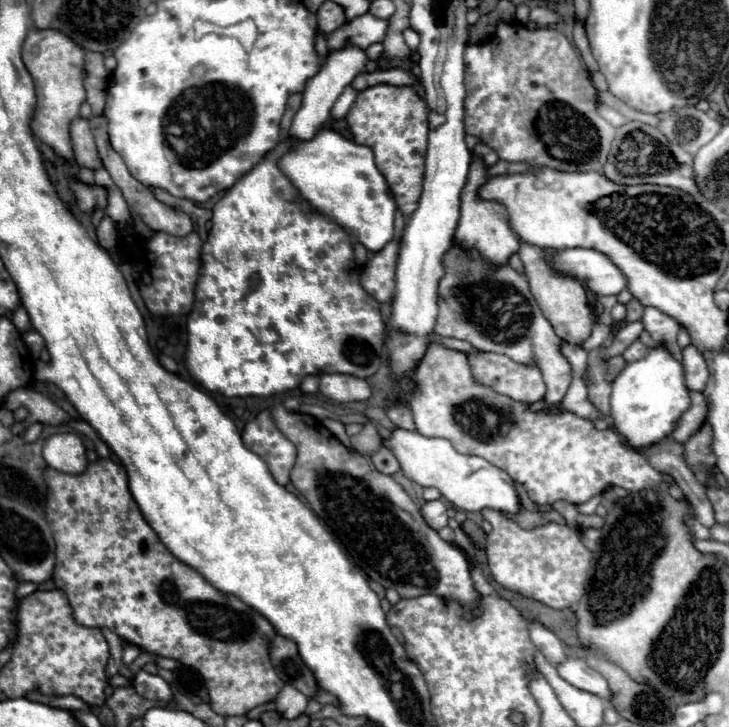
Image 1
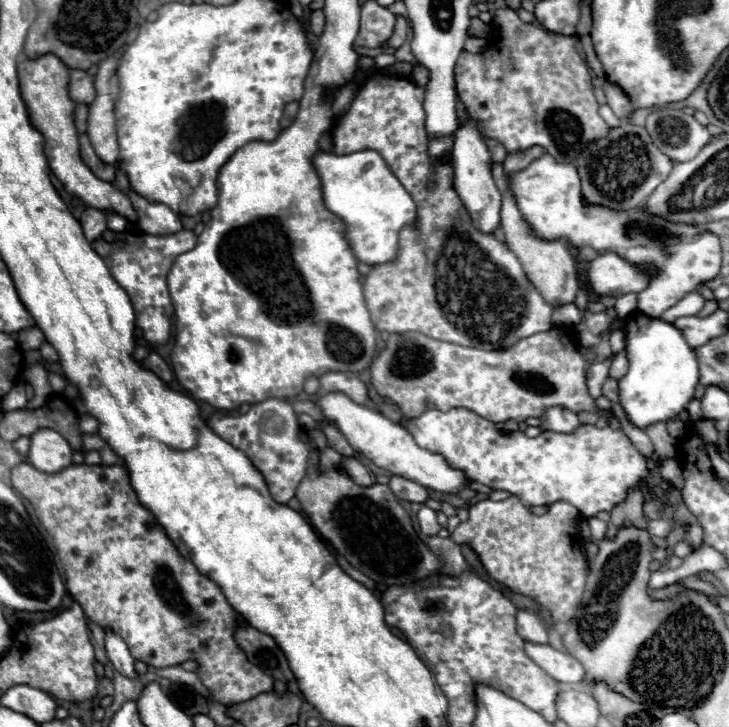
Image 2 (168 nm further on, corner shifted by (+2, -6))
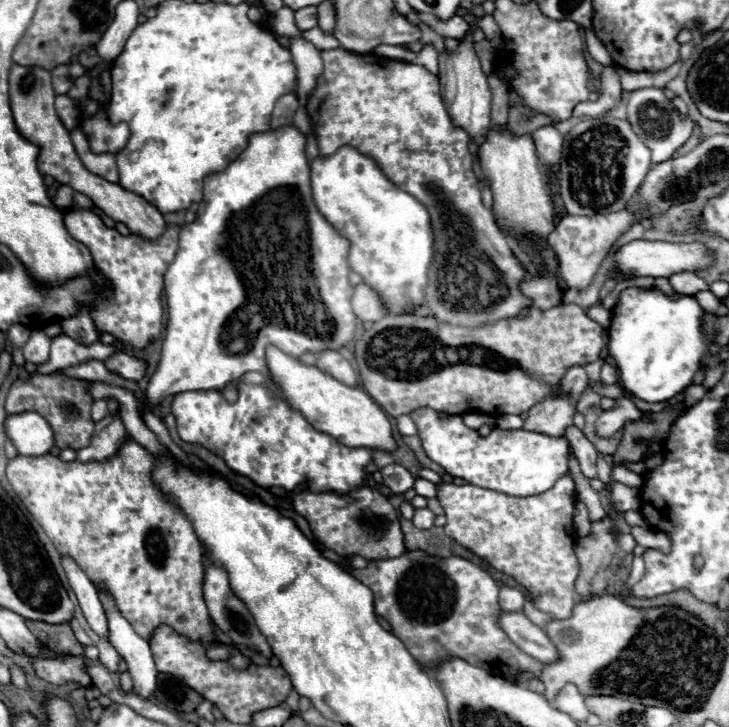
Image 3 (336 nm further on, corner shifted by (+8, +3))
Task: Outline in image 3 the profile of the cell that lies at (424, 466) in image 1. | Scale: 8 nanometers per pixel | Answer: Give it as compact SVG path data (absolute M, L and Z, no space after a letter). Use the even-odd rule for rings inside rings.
M276 347L266 349L266 361L270 367L270 379L282 387L284 399L294 409L302 411L302 415L318 431L332 435L346 447L366 447L384 453L392 453L398 449L388 415L362 387L348 387L336 381L332 375L322 373L318 367L302 365L298 359L288 357Z

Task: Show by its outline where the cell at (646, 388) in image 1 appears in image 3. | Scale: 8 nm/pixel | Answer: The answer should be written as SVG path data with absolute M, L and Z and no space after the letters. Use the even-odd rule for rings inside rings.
M624 289L620 293L618 303L612 309L612 323L608 329L608 351L616 361L618 373L620 373L620 385L636 399L642 399L646 403L658 403L668 401L680 395L690 383L694 373L698 371L700 357L706 353L706 341L700 333L700 319L702 319L702 307L698 301L690 295L684 295L680 301L672 301L668 295L656 291L656 289Z

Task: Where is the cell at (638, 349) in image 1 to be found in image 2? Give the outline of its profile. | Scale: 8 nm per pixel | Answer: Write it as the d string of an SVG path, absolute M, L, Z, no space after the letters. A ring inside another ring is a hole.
M622 350L620 354L614 356L614 360L612 360L612 364L610 364L610 378L620 380L620 378L626 374L626 370L628 370L628 364L626 364L626 352Z

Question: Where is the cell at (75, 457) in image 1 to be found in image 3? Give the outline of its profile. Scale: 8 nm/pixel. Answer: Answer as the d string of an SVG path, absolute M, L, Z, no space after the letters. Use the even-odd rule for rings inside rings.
M18 413L6 417L6 435L20 455L46 455L54 447L54 433L48 421L38 413Z

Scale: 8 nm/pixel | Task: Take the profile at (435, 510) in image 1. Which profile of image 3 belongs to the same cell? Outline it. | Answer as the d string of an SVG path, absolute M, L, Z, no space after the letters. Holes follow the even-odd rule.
M416 509L414 517L412 517L412 523L418 529L430 529L434 525L434 513L430 509Z

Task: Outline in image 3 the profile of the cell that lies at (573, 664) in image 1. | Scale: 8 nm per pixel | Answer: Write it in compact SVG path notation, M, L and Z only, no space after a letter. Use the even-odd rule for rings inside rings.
M502 613L498 623L524 653L536 657L542 663L556 663L556 659L560 659L548 635L544 635L544 631L534 625L524 613Z

